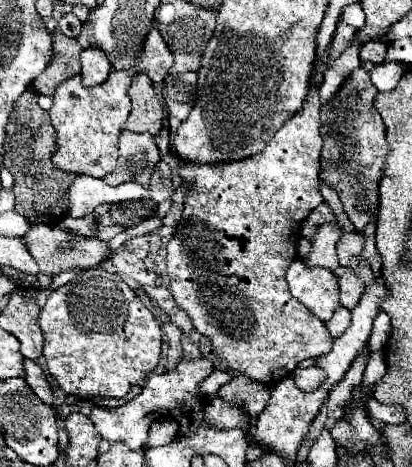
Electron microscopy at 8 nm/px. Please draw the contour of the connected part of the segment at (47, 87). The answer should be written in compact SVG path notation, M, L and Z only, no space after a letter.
M56 30L54 44L58 50L56 60L32 82L36 92L46 94L46 96L54 96L54 90L56 90L56 86L60 86L60 82L64 82L66 78L72 78L80 72L82 46L76 40L64 36L60 30Z

